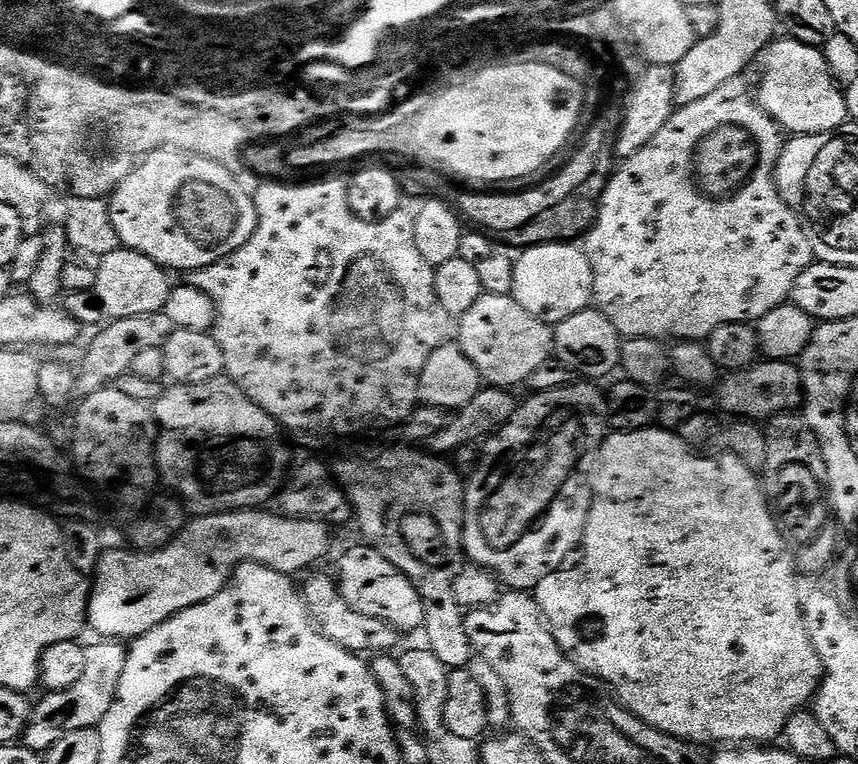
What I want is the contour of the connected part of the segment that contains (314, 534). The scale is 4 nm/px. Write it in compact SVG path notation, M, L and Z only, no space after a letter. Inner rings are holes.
M263 507L246 508L230 512L200 514L197 520L189 519L184 529L165 548L153 552L137 552L124 548L109 547L100 556L96 571L90 580L88 594L87 627L105 640L131 642L137 636L154 630L183 608L198 606L228 585L228 578L240 564L261 564L270 570L297 574L303 568L311 569L328 552L332 544L332 532L327 523L315 518L286 516L279 511L264 512Z

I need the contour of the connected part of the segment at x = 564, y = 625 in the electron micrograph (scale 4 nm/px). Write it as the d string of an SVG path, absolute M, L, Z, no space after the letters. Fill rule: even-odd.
M649 426L640 428L636 431L613 431L611 435L605 439L600 445L598 453L598 467L594 472L594 483L592 486L592 505L588 511L588 521L584 527L584 538L582 541L582 553L584 557L580 560L577 568L571 566L565 567L559 572L552 572L546 578L542 578L542 582L538 582L538 586L534 589L534 595L541 614L544 615L544 622L552 629L552 636L558 642L560 649L567 654L576 665L583 670L589 672L591 676L596 677L601 685L613 688L615 699L633 716L637 716L642 722L646 722L652 728L657 728L660 732L664 732L668 736L676 736L679 740L687 742L692 746L701 746L700 744L720 744L716 746L768 746L773 742L781 739L786 722L796 712L801 711L805 707L804 704L813 699L816 689L820 687L820 678L824 674L824 667L818 658L818 650L814 650L814 646L810 642L810 634L806 634L806 626L802 622L802 614L800 613L800 603L798 602L798 594L796 593L796 577L798 571L792 562L792 555L789 552L788 542L785 539L783 531L778 527L777 517L774 515L773 509L768 509L770 500L764 497L764 488L760 485L760 480L753 469L747 468L737 456L731 454L697 454L684 444L684 439L675 431L665 430L659 426ZM587 620L597 620L600 623L600 633L591 640L590 637L584 636L584 632L580 629L580 624L584 624Z

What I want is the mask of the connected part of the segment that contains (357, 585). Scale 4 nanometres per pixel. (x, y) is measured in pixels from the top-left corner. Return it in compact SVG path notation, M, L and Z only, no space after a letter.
M360 542L357 548L348 548L340 556L340 576L338 575L338 587L342 598L358 614L367 614L370 618L378 618L407 634L424 626L424 603L418 594L418 590L396 567L374 547Z

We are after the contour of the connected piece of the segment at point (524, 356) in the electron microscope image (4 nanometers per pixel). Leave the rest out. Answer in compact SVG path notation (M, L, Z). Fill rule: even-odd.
M481 294L478 302L474 302L474 306L470 306L470 310L466 310L466 314L459 317L458 324L460 324L460 337L458 337L460 349L466 354L466 358L470 358L470 362L474 362L481 377L489 385L498 388L508 390L513 387L511 384L523 385L530 374L538 366L546 363L554 352L553 329L543 320L534 318L534 314L522 310L522 306L518 306L518 302L512 296Z

